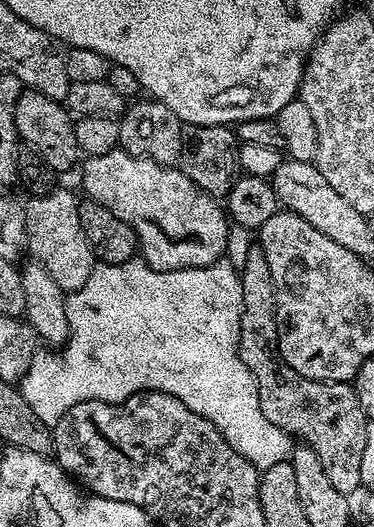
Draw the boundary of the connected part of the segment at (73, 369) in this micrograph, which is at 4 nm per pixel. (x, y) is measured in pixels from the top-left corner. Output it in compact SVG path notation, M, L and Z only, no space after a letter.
M140 257L125 263L97 262L90 281L66 298L68 338L62 347L64 352L59 355L56 349L37 350L18 389L38 421L49 425L55 425L74 405L86 401L121 403L140 391L173 395L182 405L206 417L235 451L262 472L270 465L289 462L294 440L278 425L270 425L262 413L256 382L238 349L241 317L240 272L228 261L177 271L156 271Z

